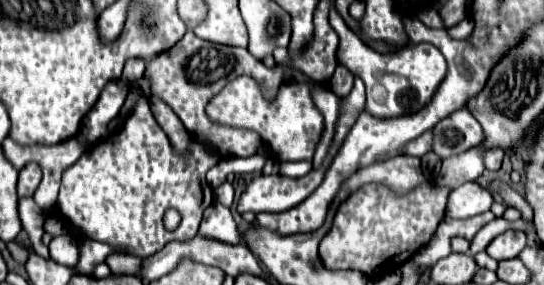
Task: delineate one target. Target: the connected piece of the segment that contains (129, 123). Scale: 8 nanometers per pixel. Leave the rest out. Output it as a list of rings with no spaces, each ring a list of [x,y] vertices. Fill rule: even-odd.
[[[141,99],[119,133],[87,149],[85,155],[75,165],[63,171],[57,205],[69,221],[75,221],[77,227],[81,227],[95,241],[125,247],[129,249],[131,255],[139,257],[155,255],[169,241],[191,239],[193,235],[197,235],[204,211],[214,203],[214,191],[206,180],[206,173],[217,165],[219,157],[211,155],[197,141],[191,141],[189,153],[191,155],[183,159],[173,151],[165,131],[159,127],[159,123],[152,115],[149,103]],[[167,209],[177,209],[181,215],[181,223],[175,231],[167,231],[163,225],[163,215]]]

